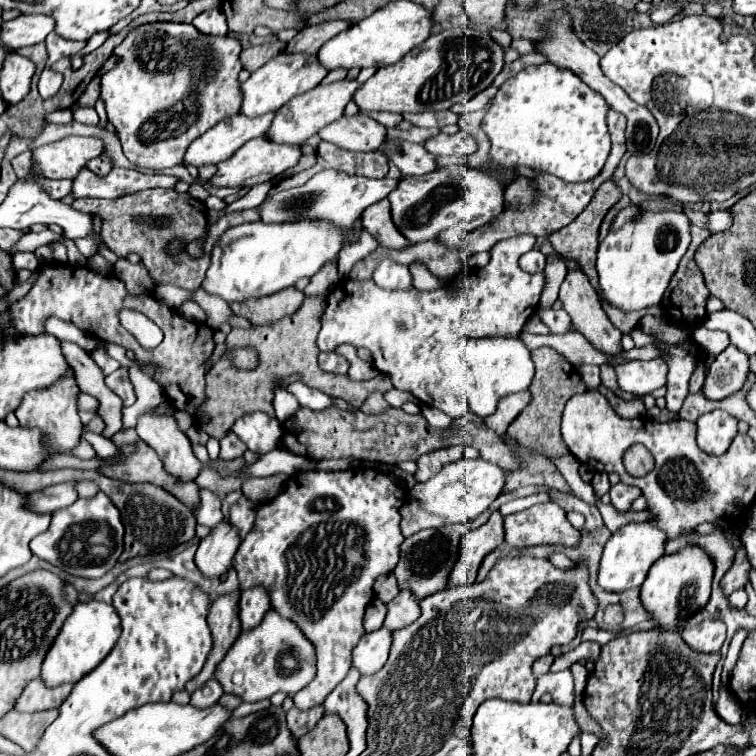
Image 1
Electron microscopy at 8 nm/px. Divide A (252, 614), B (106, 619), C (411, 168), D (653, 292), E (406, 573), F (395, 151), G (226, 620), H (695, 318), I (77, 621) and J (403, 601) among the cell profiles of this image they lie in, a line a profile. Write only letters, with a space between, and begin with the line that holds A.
A
B I
C F
D
E
G
H
J

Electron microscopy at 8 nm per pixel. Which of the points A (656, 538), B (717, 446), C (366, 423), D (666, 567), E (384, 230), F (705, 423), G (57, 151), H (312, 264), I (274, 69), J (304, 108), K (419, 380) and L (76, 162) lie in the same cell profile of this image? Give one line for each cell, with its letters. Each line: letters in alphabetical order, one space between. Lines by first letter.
A
B F
C
D
E
G L
H
I
J
K

